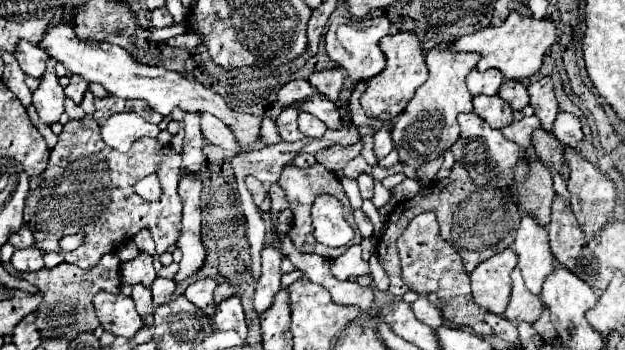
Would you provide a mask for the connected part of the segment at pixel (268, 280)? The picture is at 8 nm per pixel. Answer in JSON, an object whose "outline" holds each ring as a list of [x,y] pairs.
{"outline":[[[276,248],[262,250],[262,276],[254,296],[254,308],[258,314],[266,312],[266,308],[274,304],[274,296],[280,292],[280,278],[282,278],[280,262],[282,254]]]}

